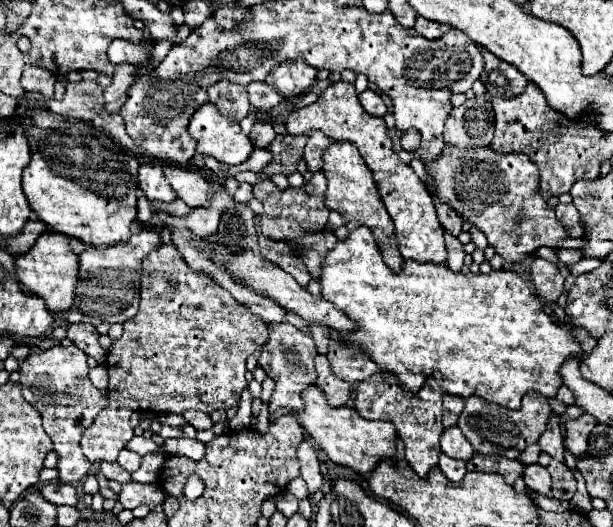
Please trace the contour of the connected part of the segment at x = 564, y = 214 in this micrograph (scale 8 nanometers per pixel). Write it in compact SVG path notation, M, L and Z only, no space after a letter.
M559 203L555 208L555 213L560 223L566 228L569 237L581 238L584 235L580 215L572 203Z

